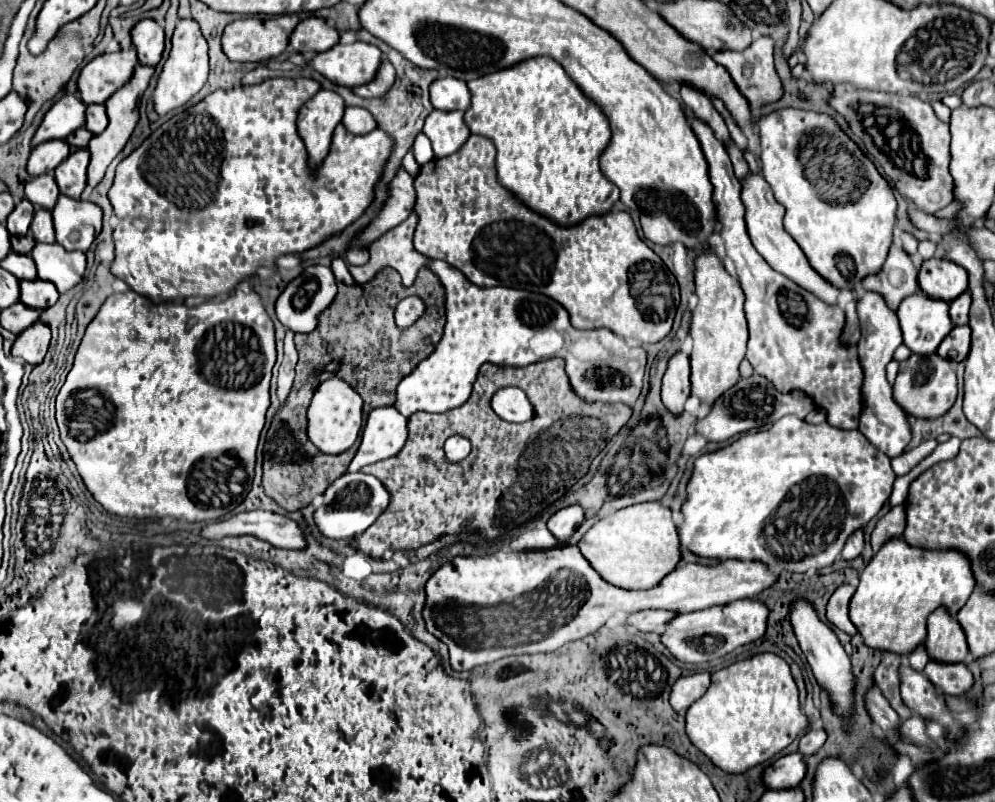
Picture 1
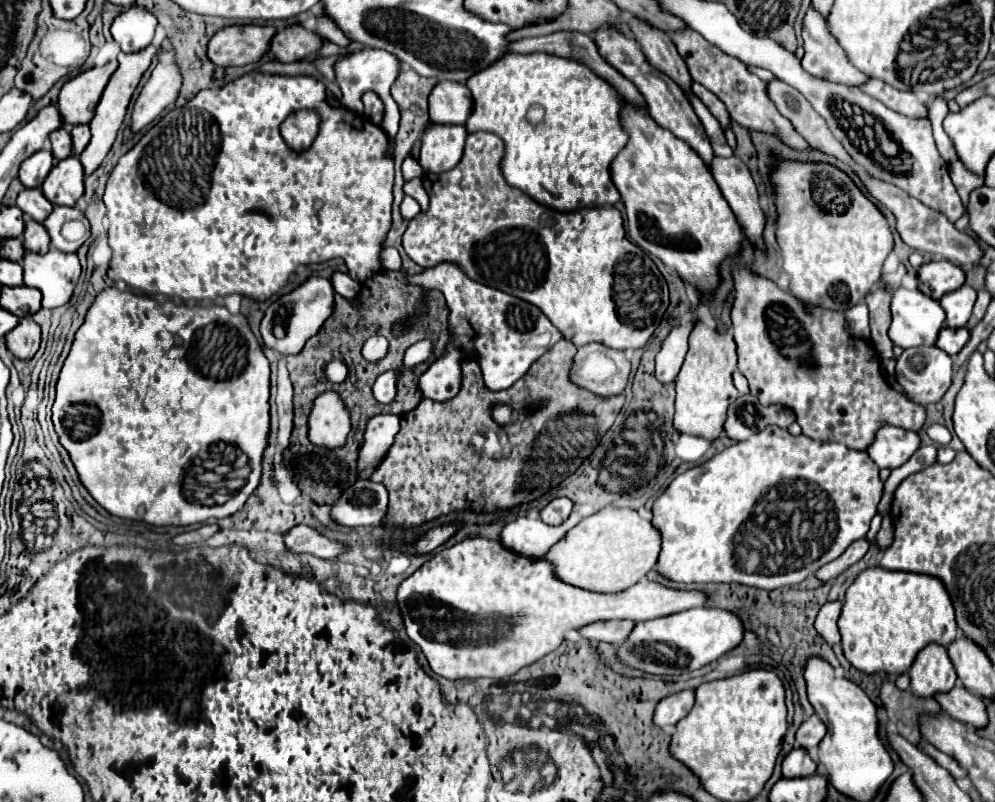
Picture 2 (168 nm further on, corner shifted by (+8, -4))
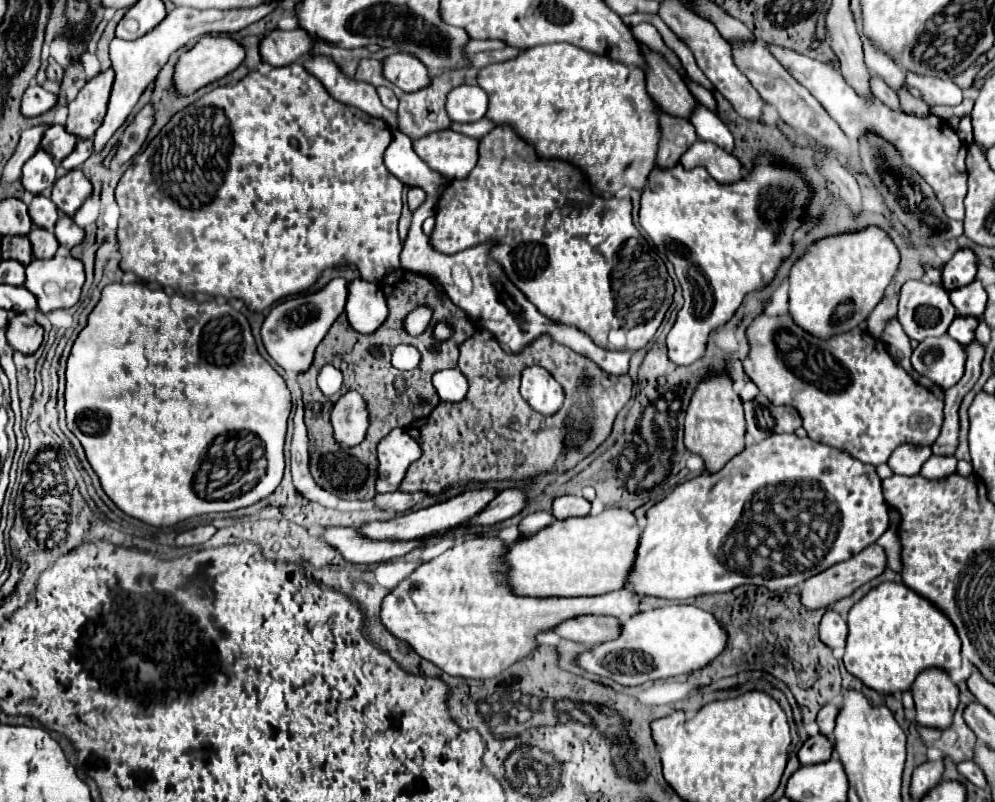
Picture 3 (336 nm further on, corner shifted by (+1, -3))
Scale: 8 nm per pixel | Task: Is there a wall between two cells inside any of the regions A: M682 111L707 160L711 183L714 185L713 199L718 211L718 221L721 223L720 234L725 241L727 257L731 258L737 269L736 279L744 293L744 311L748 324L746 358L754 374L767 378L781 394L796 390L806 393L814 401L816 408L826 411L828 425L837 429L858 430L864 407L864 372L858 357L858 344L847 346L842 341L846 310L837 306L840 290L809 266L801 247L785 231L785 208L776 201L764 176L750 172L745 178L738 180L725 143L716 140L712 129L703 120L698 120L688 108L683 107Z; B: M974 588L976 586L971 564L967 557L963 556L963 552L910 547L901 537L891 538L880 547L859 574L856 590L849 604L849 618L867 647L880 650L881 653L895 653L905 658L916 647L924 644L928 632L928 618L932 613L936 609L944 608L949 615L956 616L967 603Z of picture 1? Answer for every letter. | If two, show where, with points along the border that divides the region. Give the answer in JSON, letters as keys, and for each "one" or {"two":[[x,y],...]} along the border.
{"A":{"two":[[740,180],[745,228],[754,249],[775,270],[824,302],[836,304]]},"B":"one"}

